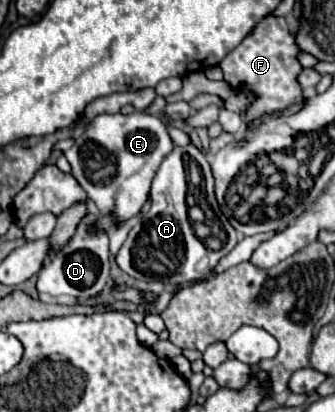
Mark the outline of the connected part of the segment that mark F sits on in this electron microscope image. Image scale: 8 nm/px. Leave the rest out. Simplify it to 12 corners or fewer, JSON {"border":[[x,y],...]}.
{"border":[[265,16],[221,60],[245,122],[303,102],[295,34]]}

